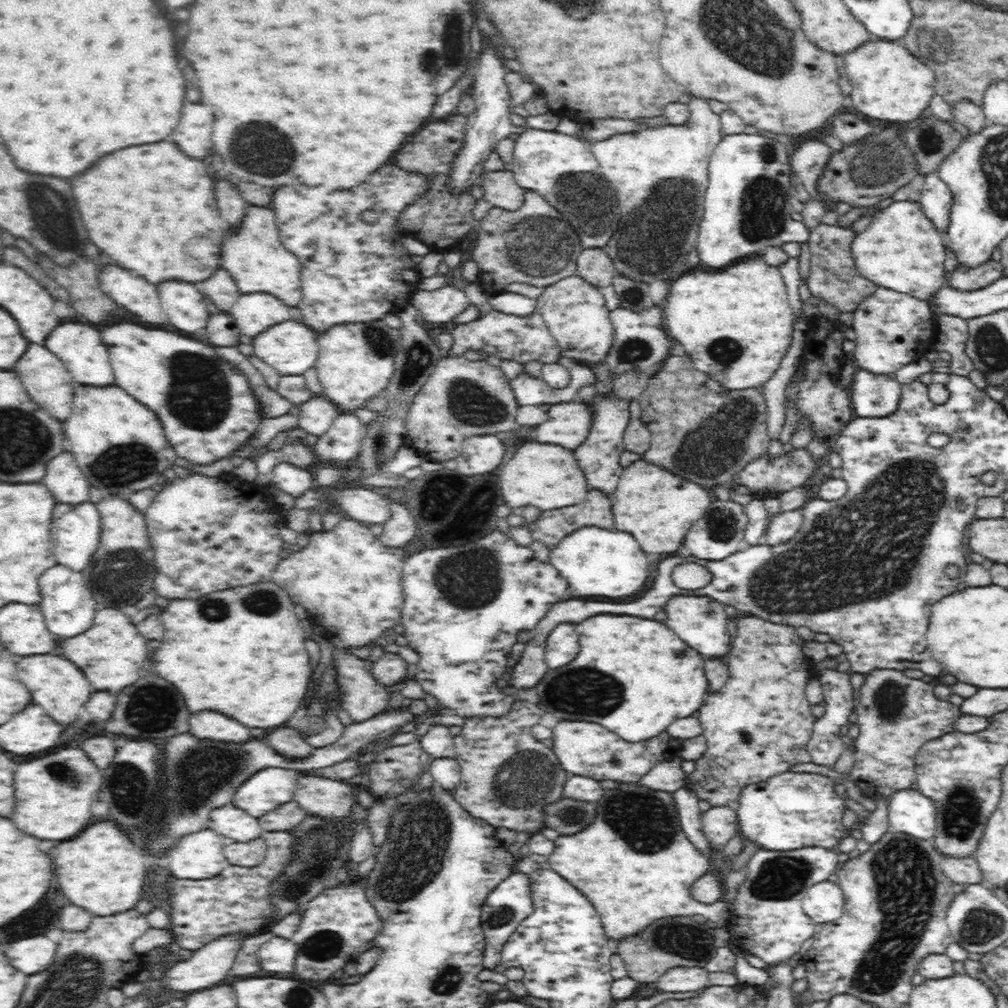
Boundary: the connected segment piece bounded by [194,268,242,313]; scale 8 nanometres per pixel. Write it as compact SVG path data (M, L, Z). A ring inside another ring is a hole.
M224 268L218 269L210 279L194 285L222 313L228 313L242 295L234 277Z

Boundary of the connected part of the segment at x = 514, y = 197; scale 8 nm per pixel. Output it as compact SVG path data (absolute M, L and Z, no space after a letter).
M484 171L480 186L485 200L494 207L507 211L518 210L525 200L526 189L518 186L512 171Z

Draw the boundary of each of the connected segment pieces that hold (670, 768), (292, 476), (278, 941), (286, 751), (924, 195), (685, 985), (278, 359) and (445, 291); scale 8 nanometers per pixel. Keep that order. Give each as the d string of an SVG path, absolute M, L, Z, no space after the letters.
M678 756L673 761L666 761L652 767L640 779L640 787L650 791L662 791L672 794L684 787L685 773L681 769L682 759Z
M279 463L270 469L272 484L294 499L302 496L306 490L314 489L316 485L310 468L302 469L290 463Z
M269 935L267 942L258 951L262 970L268 974L288 974L295 967L297 947L292 940L276 935Z
M278 728L272 734L268 734L263 740L272 750L278 750L278 755L290 760L308 758L313 751L312 746L306 743L304 730L292 730L292 728Z
M937 172L928 173L918 203L935 227L943 232L948 226L952 202L950 187L938 176Z
M670 968L656 981L656 988L664 992L700 992L708 982L709 972L705 968Z
M290 319L270 327L267 331L261 332L251 342L253 344L253 352L256 356L261 358L266 364L272 366L274 370L278 370L281 376L296 376L304 374L310 368L315 368L315 362L320 350L317 341L318 335L319 333L311 327L306 326L302 322Z
M445 285L433 291L414 292L411 305L430 323L447 323L464 312L471 303L459 287Z

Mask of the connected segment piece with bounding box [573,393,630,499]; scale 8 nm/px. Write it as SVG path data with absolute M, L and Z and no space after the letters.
M595 394L590 403L596 408L592 428L581 447L573 452L578 465L584 472L589 489L602 492L609 499L616 493L620 478L622 477L623 467L619 464L619 459L625 450L623 434L628 426L630 419L629 404L626 401L618 401L610 394Z

